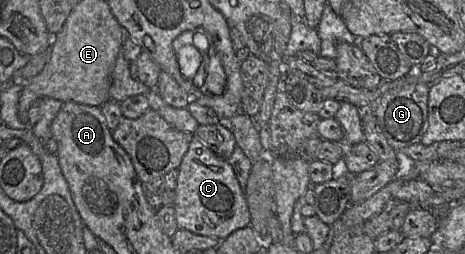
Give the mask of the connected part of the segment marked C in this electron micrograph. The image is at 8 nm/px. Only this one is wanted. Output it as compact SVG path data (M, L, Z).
M193 136L178 167L173 208L177 226L197 235L227 238L232 232L250 226L250 213L245 193L232 166Z

